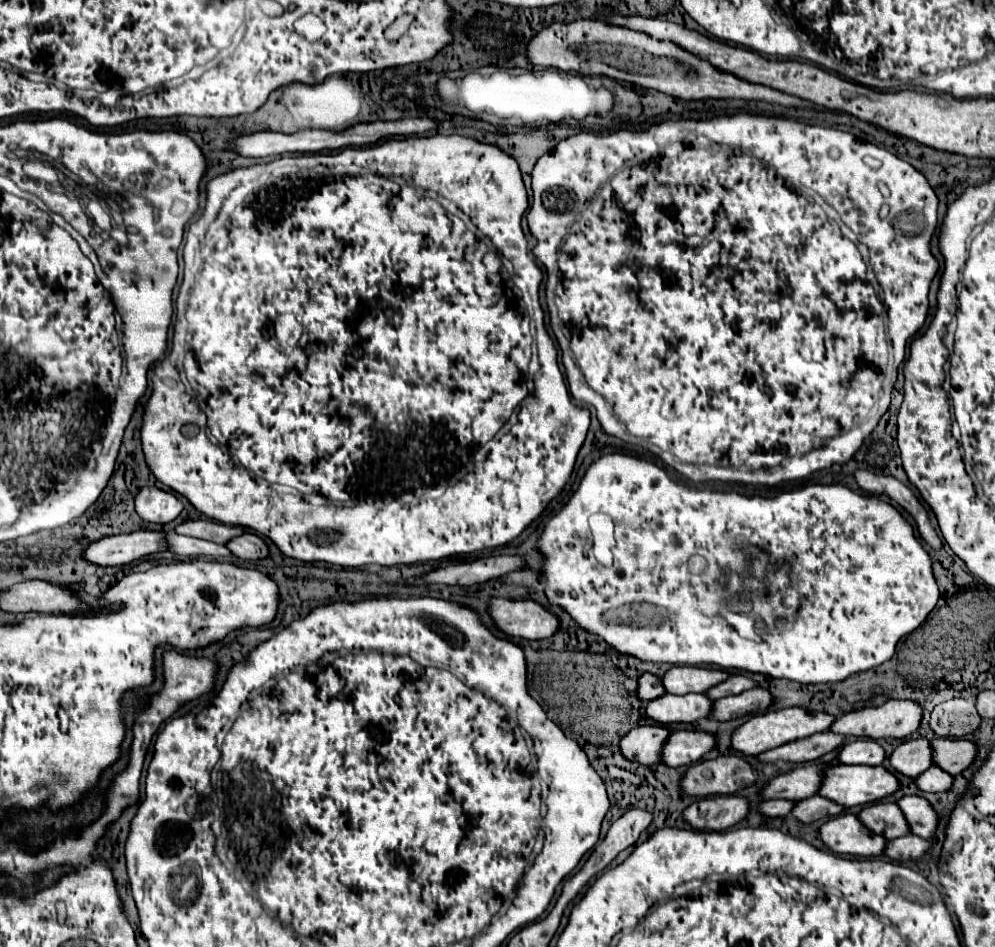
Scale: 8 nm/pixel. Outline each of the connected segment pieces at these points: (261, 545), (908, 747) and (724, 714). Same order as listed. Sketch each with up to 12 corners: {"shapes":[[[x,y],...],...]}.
{"shapes":[[[244,533],[226,547],[240,559],[256,561],[270,555],[266,541]],[[928,739],[904,741],[890,769],[916,777],[932,767]],[[768,689],[744,691],[718,699],[718,721],[762,713],[774,697]]]}

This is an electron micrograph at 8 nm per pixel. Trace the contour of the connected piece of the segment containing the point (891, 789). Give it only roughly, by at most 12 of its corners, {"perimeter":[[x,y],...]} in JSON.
{"perimeter":[[838,765],[818,795],[844,807],[896,793],[882,765]]}

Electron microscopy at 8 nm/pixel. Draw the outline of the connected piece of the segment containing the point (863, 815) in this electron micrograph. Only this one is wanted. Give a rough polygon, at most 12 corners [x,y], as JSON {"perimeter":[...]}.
{"perimeter":[[876,803],[860,821],[886,839],[910,833],[896,803]]}

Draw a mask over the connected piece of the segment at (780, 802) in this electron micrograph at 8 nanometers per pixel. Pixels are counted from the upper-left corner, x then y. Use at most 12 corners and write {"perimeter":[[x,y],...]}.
{"perimeter":[[770,799],[760,805],[768,817],[786,817],[796,801]]}

